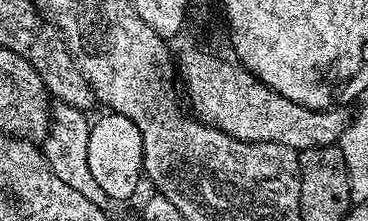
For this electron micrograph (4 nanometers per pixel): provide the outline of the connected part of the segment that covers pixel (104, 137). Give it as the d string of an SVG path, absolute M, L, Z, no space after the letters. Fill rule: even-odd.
M108 111L97 121L91 122L88 130L88 146L86 147L86 163L90 165L90 175L94 175L94 183L102 187L109 202L128 201L136 193L142 182L144 172L144 148L142 133L126 115Z

